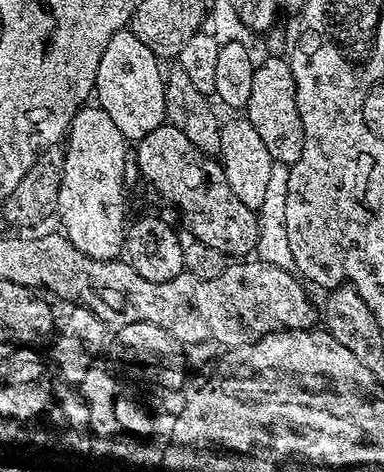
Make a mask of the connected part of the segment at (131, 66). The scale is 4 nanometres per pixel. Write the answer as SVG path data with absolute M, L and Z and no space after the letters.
M130 28L117 31L117 35L109 39L109 47L105 47L105 55L101 55L101 63L97 67L94 96L99 97L98 108L103 109L105 115L109 115L109 119L113 119L113 124L121 130L121 135L127 137L128 142L137 143L145 135L149 135L149 131L164 124L166 115L165 73L163 69L159 70L159 65L161 65L160 58L156 57L145 43L141 43L137 35L131 33Z

